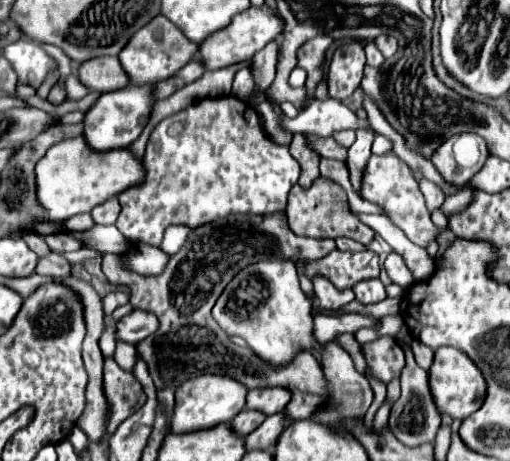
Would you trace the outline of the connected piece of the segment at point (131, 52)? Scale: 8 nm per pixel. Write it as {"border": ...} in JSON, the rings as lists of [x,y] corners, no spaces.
{"border":[[[156,16],[154,20],[150,20],[150,24],[146,24],[146,28],[140,28],[134,34],[134,40],[130,40],[126,48],[122,48],[118,58],[124,72],[130,78],[130,84],[154,84],[178,72],[184,64],[188,64],[194,58],[196,52],[198,44],[190,42],[170,20],[166,20],[164,16]]]}

